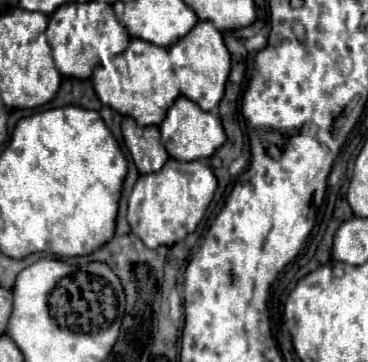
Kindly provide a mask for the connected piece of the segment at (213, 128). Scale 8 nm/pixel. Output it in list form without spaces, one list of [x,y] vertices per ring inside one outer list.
[[[178,97],[176,103],[168,109],[168,113],[160,125],[160,133],[162,133],[162,143],[168,151],[168,155],[178,161],[208,159],[226,141],[226,133],[220,123],[220,117],[216,113],[202,111],[194,101],[186,99],[186,97]]]

